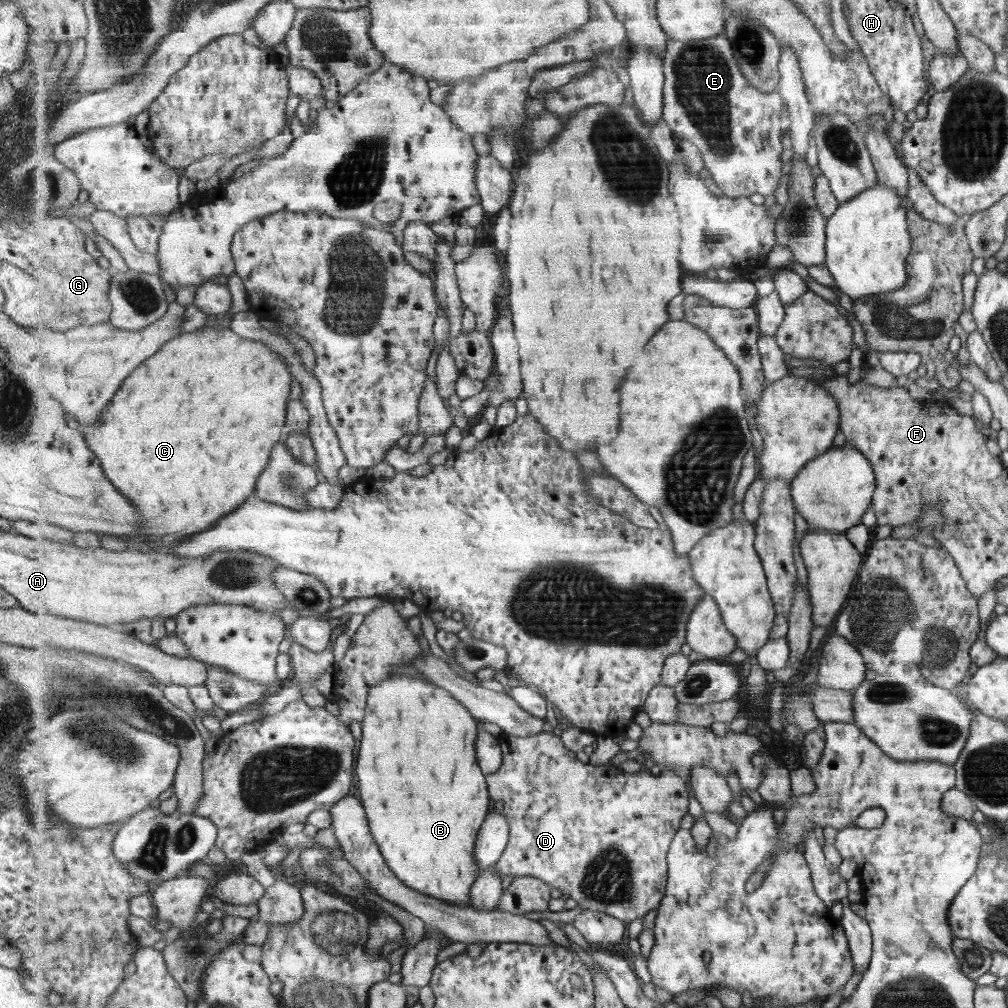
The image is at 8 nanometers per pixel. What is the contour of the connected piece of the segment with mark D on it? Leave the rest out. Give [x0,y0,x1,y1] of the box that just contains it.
[486,732,689,925]

